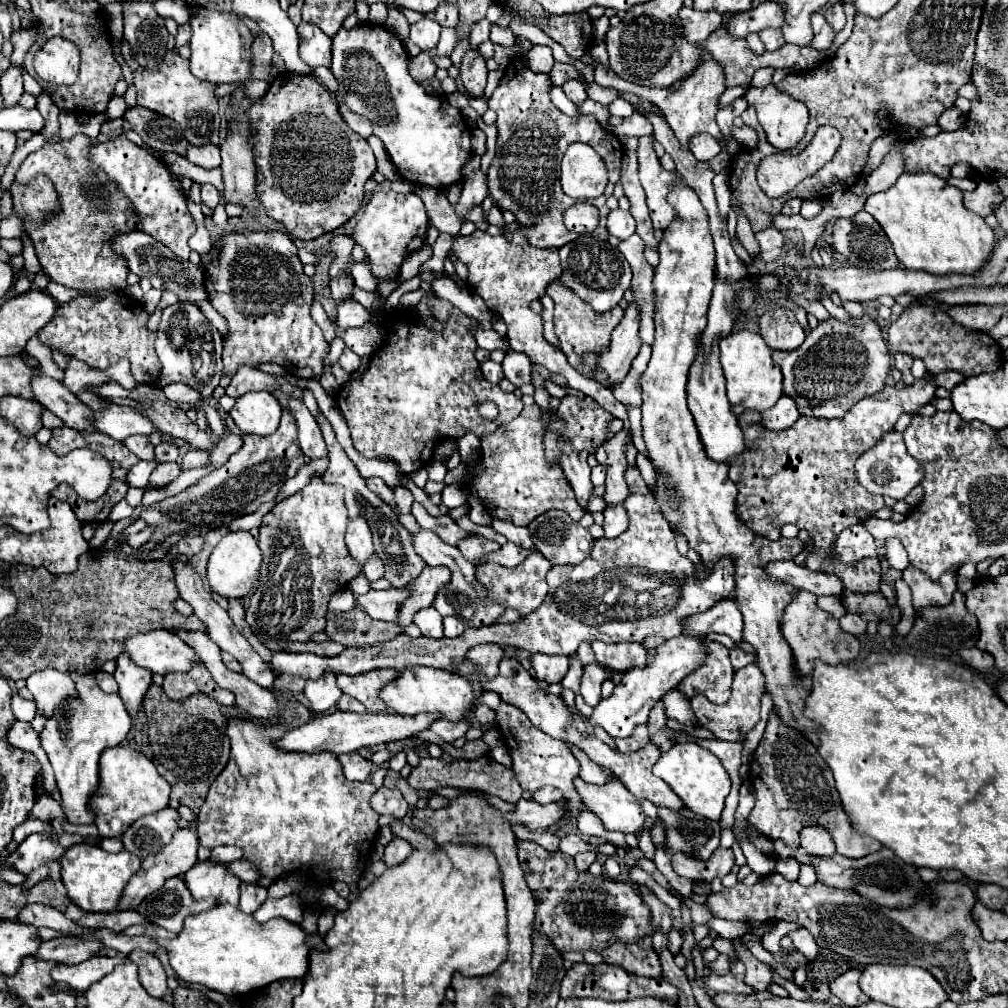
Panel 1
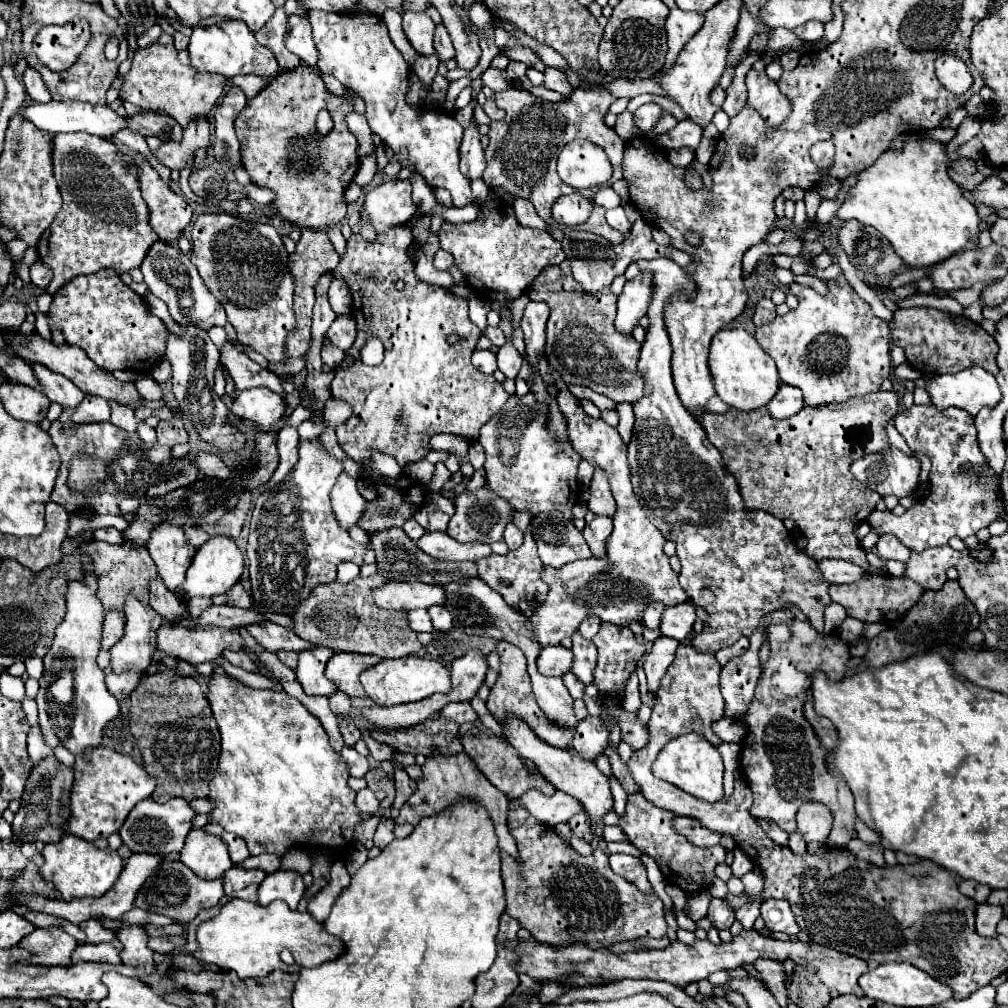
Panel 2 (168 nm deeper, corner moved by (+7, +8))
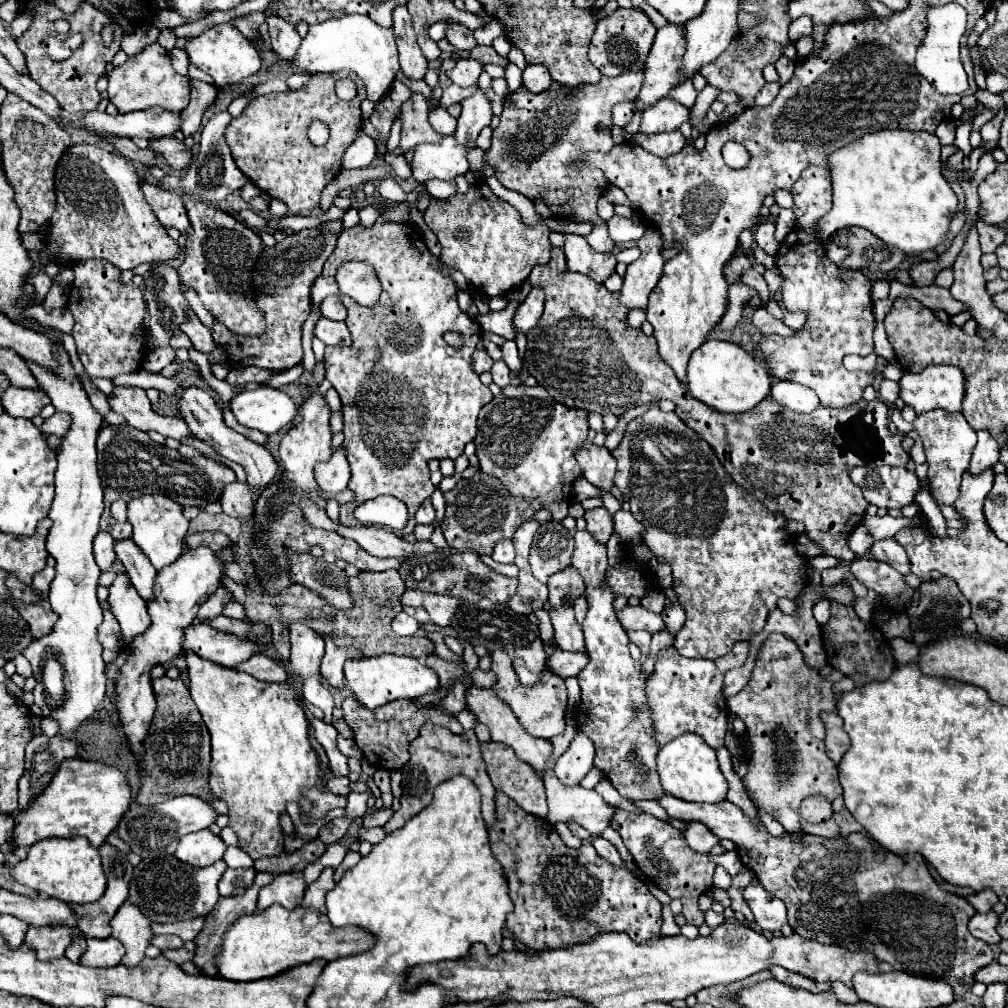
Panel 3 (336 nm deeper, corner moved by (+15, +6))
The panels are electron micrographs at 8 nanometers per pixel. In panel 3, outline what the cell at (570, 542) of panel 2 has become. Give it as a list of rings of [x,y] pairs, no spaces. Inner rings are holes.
[[[556,521],[542,523],[530,549],[530,567],[534,577],[542,583],[548,583],[548,577],[570,567],[572,551],[574,537],[568,529]]]

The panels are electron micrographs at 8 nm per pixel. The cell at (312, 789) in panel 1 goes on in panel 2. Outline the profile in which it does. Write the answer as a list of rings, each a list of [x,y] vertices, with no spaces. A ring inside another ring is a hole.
[[[216,669],[208,689],[208,701],[222,735],[222,753],[218,769],[210,781],[208,795],[208,799],[214,803],[214,809],[208,813],[210,823],[218,823],[224,827],[224,831],[242,837],[250,855],[284,855],[292,849],[292,841],[314,841],[318,847],[326,847],[334,859],[330,881],[307,905],[308,912],[319,922],[324,922],[332,909],[332,903],[350,883],[344,857],[348,847],[354,845],[354,829],[362,821],[360,809],[354,803],[356,791],[348,787],[350,775],[344,759],[330,747],[328,735],[320,721],[286,691],[256,691],[232,681],[222,669]]]

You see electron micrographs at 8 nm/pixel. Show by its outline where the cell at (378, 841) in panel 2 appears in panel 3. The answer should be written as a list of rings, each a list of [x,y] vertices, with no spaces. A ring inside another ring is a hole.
[[[382,807],[382,809],[378,809],[378,811],[372,811],[372,813],[368,813],[364,819],[362,819],[362,827],[364,829],[372,829],[372,827],[382,827],[390,817],[392,817],[392,809],[386,809],[386,807]]]

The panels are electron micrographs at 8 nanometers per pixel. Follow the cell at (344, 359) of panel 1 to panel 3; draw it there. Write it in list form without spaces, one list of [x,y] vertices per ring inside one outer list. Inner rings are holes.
[[[322,317],[316,323],[314,335],[326,345],[350,345],[352,343],[348,327],[346,327],[344,321],[332,321],[332,319],[326,319],[326,317]]]

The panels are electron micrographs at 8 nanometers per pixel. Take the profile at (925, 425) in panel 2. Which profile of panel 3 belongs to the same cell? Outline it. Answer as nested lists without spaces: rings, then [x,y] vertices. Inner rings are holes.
[[[934,409],[928,413],[922,413],[914,421],[914,431],[920,435],[926,451],[928,461],[928,479],[934,491],[934,499],[954,505],[954,501],[960,495],[960,479],[964,475],[964,469],[968,467],[972,449],[976,445],[976,431],[968,425],[962,413],[950,413],[944,409]]]

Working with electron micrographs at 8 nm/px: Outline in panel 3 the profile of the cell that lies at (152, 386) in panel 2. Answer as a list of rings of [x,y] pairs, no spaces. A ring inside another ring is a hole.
[[[114,387],[114,391],[108,395],[112,411],[120,413],[128,425],[140,431],[156,431],[164,437],[172,439],[194,439],[188,425],[184,425],[182,419],[172,417],[172,423],[166,423],[168,419],[154,413],[150,399],[146,397],[144,389],[138,387]]]

